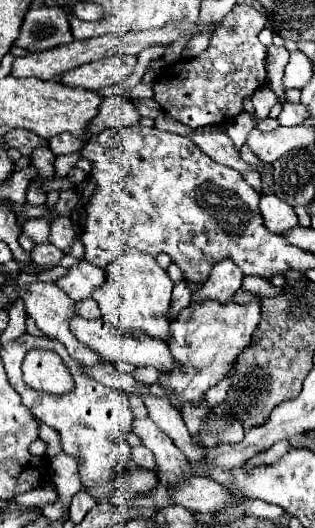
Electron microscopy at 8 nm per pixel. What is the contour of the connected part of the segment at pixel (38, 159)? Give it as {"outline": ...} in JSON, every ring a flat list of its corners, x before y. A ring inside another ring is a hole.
{"outline":[[44,146,44,148,36,148,32,154,32,164,38,168,38,174,48,178,48,180,56,180,56,172,54,172,54,160,56,156]]}

